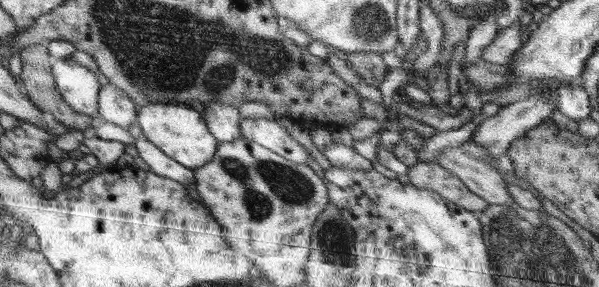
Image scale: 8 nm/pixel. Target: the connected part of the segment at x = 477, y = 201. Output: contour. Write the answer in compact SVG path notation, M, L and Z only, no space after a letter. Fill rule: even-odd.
M436 159L427 162L418 161L416 165L409 167L407 175L412 185L435 191L444 196L444 199L472 213L480 213L489 205L480 196L472 193L459 177L440 167Z

